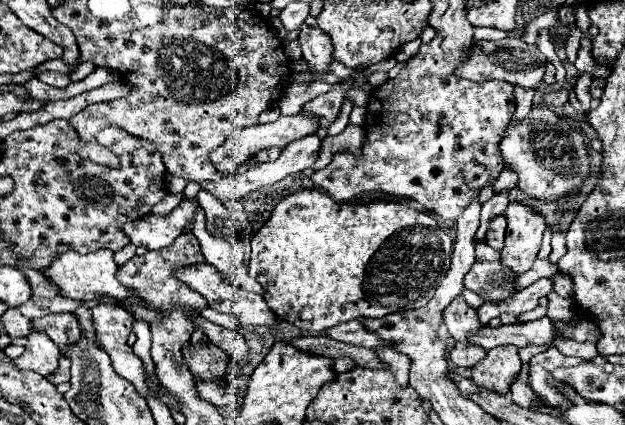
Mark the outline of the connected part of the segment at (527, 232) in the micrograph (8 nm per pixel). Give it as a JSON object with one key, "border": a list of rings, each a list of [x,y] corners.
{"border":[[[509,202],[507,212],[507,234],[505,246],[501,250],[501,260],[515,274],[531,268],[537,252],[541,248],[541,238],[545,232],[545,216],[535,212],[523,202]]]}

